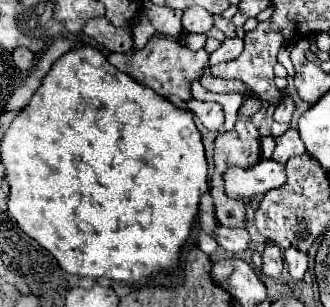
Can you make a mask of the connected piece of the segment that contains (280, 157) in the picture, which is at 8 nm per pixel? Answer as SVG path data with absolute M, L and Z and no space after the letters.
M288 130L286 134L276 138L276 150L272 154L278 162L288 162L294 156L302 156L306 152L306 146L300 140L300 134L296 130Z

